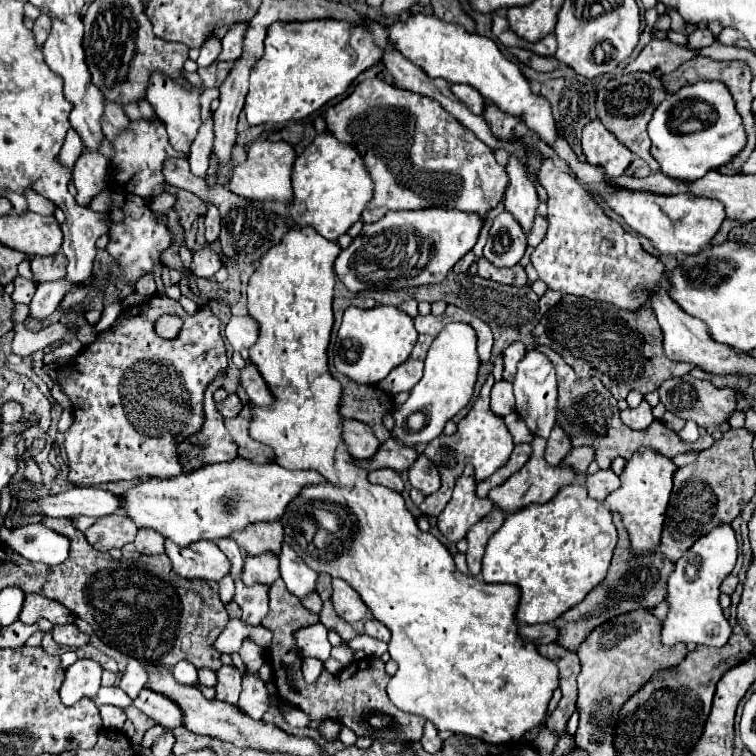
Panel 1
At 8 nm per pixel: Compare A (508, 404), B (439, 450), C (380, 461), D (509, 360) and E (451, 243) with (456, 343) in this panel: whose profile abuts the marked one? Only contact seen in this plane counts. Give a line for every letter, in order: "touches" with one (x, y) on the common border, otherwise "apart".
A: apart
B: touches (434, 438)
C: touches (402, 442)
D: apart
E: apart

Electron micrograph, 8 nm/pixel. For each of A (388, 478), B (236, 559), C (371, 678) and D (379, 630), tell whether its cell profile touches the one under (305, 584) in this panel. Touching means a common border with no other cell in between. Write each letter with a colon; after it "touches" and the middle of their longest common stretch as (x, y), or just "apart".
A: apart
B: apart
C: touches (287, 589)
D: apart

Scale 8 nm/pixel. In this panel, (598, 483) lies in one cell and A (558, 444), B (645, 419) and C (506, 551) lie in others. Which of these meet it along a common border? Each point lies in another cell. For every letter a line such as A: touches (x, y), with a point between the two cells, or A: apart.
A: apart
B: apart
C: touches (589, 495)

